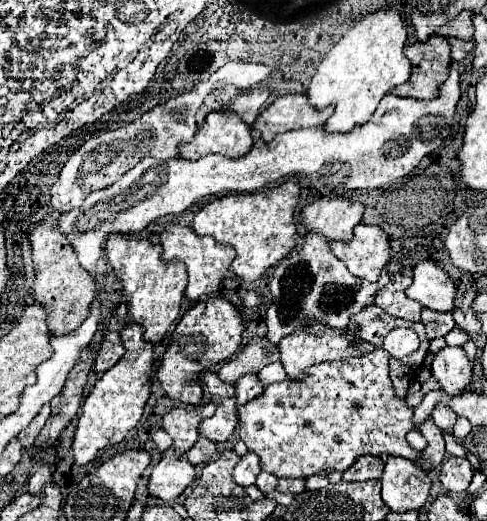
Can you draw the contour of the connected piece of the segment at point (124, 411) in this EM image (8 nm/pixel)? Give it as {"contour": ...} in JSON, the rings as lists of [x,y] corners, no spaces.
{"contour":[[[135,323],[127,325],[121,331],[121,341],[127,347],[125,355],[115,363],[115,367],[103,373],[103,377],[95,383],[95,387],[85,399],[83,413],[79,417],[79,425],[75,429],[75,437],[71,443],[71,455],[75,459],[75,465],[79,467],[87,465],[97,455],[99,449],[123,441],[125,435],[139,423],[143,415],[143,407],[151,391],[149,373],[151,373],[151,361],[153,361],[151,357],[153,345],[143,341],[143,327]]]}

